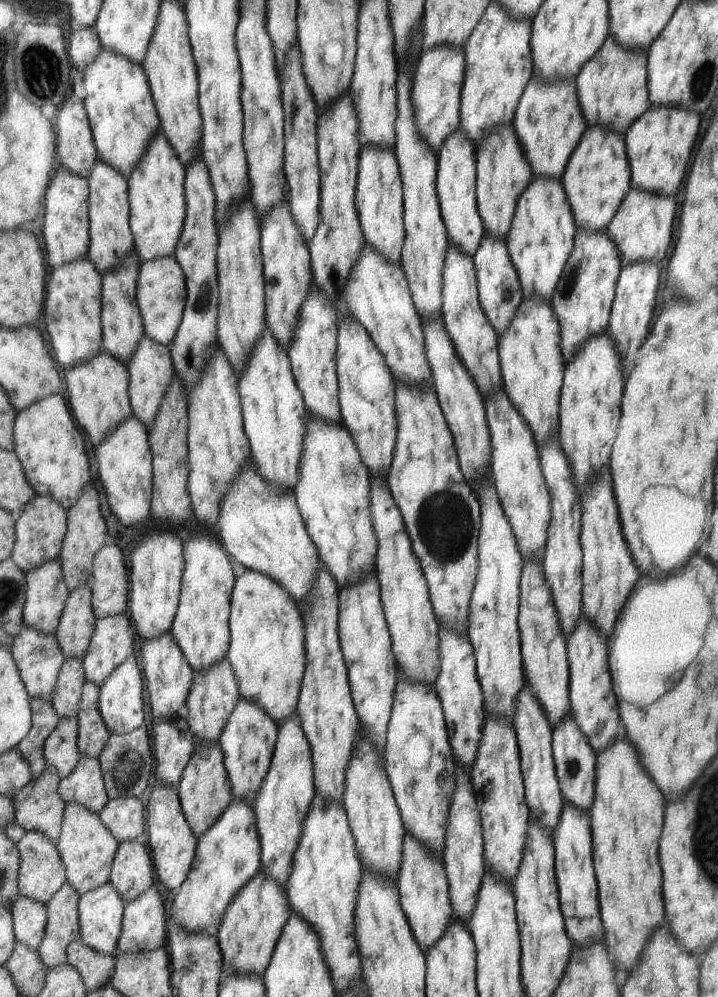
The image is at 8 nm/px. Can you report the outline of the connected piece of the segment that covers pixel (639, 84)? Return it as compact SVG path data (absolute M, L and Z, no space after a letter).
M609 34L603 48L583 66L576 78L579 104L590 126L599 124L607 130L627 135L633 122L639 120L651 108L648 51L621 46L615 40L615 34Z

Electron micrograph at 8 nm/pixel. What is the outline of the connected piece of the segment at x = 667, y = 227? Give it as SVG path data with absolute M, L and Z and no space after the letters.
M633 186L607 229L609 238L615 240L615 246L621 254L623 268L635 262L655 262L655 264L663 262L673 242L675 216L677 204L674 196L657 196L653 192Z

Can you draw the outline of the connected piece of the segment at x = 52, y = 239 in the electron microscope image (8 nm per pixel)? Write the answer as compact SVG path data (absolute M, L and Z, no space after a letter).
M63 164L49 182L45 194L45 215L43 216L43 239L47 258L52 268L71 264L77 258L85 258L90 250L90 183L87 178L73 174Z

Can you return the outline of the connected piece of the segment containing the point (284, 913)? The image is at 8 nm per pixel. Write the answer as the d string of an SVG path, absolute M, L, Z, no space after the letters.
M261 869L255 878L235 894L233 902L227 906L217 938L225 958L225 971L233 974L259 974L264 976L271 965L275 948L279 945L283 930L290 922L292 905L289 903L286 888L281 888L275 878L269 878Z

